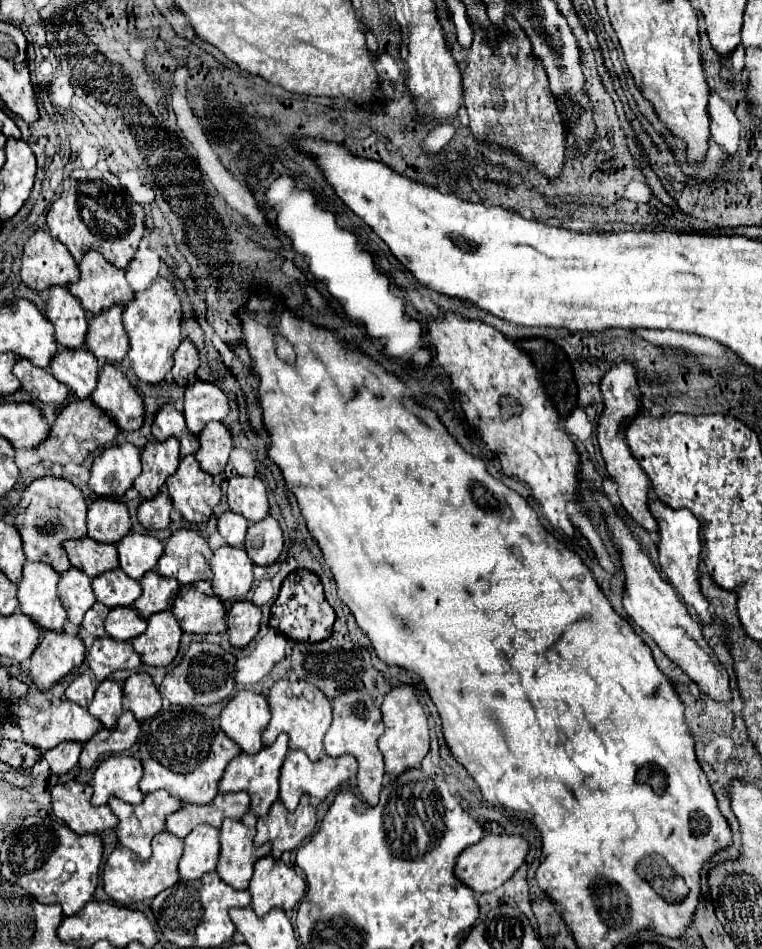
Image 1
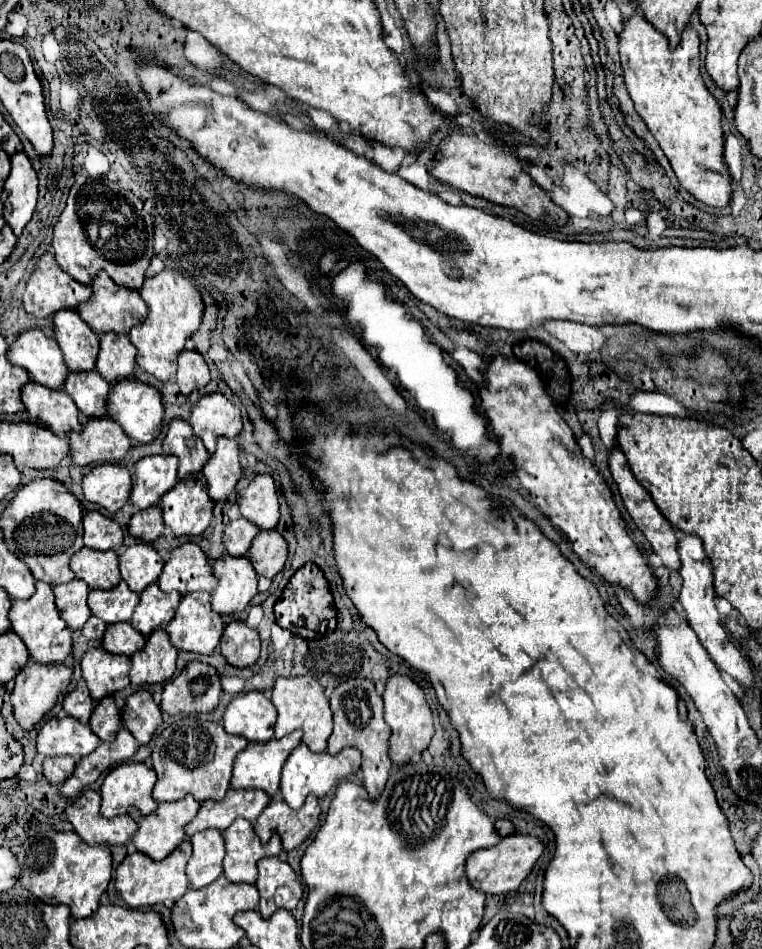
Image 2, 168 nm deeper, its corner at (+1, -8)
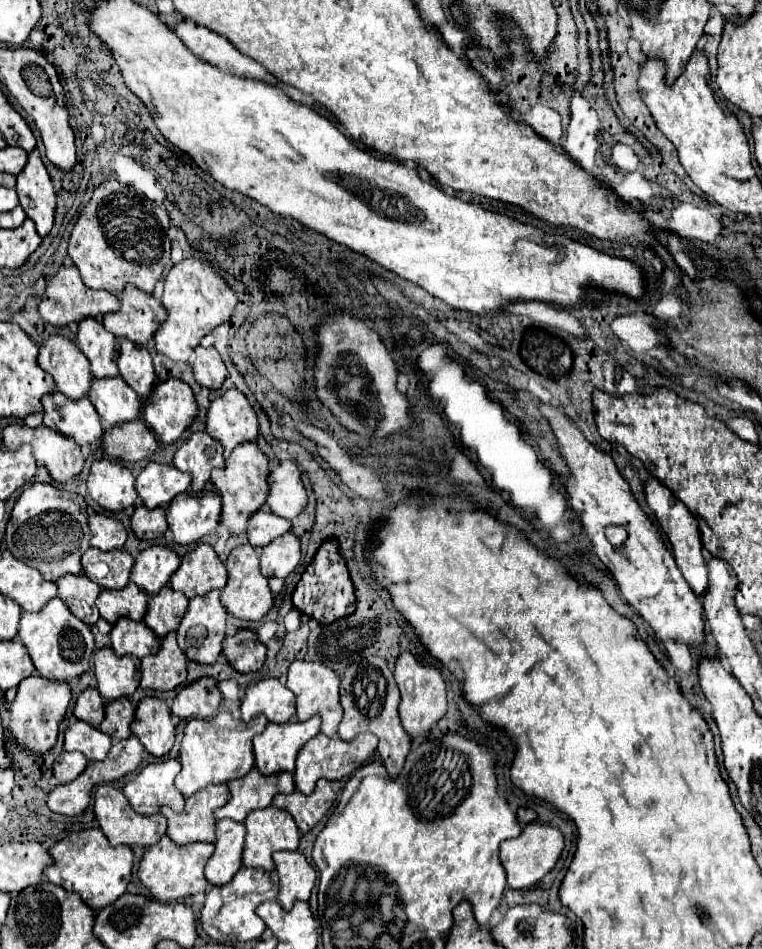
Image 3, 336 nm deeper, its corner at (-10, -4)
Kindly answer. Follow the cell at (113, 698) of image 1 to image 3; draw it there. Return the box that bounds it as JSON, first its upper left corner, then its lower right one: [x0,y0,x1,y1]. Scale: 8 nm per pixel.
[101,698,135,740]

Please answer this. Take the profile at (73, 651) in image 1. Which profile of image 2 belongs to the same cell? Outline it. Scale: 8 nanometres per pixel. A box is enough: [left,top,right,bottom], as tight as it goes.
[10,660,72,730]

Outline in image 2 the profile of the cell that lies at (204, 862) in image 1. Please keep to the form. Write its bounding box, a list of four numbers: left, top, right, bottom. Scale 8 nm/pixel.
[186,830,224,888]

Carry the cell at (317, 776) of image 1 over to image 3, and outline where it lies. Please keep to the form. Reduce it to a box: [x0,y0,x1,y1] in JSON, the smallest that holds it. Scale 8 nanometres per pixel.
[295,734,377,796]

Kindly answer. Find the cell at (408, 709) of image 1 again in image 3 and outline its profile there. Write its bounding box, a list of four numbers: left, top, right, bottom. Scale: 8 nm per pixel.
[395,652,447,738]

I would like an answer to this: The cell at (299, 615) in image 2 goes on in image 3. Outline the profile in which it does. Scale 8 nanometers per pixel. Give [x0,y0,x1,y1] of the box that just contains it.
[291,540,355,624]

